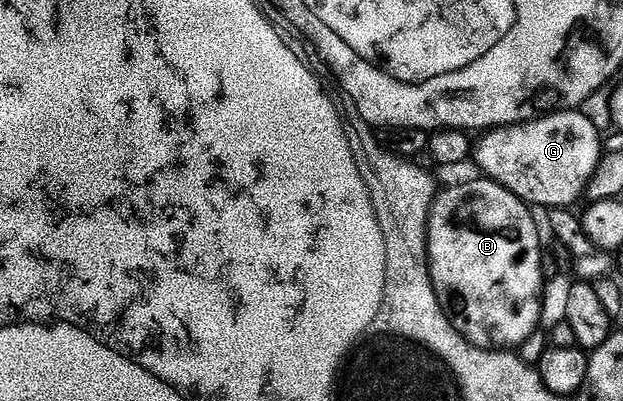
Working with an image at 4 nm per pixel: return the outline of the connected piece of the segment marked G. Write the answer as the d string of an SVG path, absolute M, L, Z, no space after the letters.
M570 111L568 113L550 113L547 117L539 117L536 120L525 121L521 125L504 125L501 129L495 129L484 134L485 137L481 142L475 145L475 161L477 157L477 165L482 169L484 176L488 180L493 181L496 185L501 185L507 191L511 191L520 201L528 203L530 206L549 205L548 207L569 207L572 201L577 201L589 188L589 180L592 179L593 173L597 170L603 156L603 148L601 149L602 134L591 123L591 119L585 117L584 112Z

